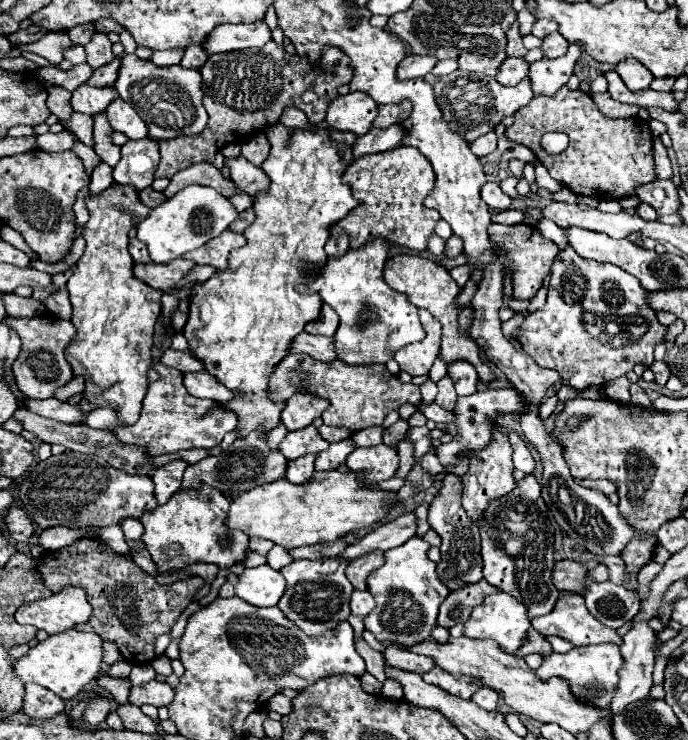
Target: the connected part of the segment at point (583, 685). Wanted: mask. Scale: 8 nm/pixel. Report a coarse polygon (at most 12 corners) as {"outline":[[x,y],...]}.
{"outline":[[615,644],[551,652],[535,670],[573,696],[607,708],[623,658]]}

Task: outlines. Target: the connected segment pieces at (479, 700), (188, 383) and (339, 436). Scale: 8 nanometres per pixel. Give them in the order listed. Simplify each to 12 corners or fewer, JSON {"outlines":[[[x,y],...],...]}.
{"outlines":[[[479,688],[471,700],[483,710],[495,710],[499,694]],[[207,372],[183,374],[187,392],[195,398],[225,402],[233,396]],[[327,424],[319,434],[327,442],[338,442],[349,436],[349,430]]]}

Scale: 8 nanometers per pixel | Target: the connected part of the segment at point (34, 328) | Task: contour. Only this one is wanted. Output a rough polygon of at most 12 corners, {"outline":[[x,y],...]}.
{"outline":[[51,314],[7,316],[21,338],[13,362],[27,398],[73,378],[65,346],[75,326]]}

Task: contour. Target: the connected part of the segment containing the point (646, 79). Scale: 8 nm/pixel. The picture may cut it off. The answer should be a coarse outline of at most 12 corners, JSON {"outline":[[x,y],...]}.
{"outline":[[635,58],[617,62],[615,72],[631,90],[645,90],[651,72]]}

